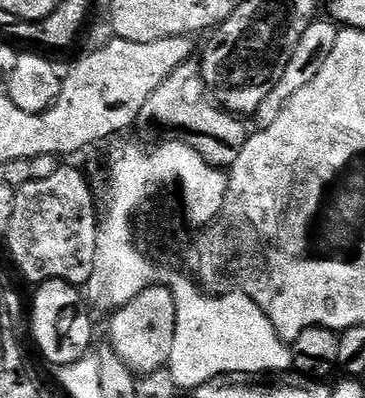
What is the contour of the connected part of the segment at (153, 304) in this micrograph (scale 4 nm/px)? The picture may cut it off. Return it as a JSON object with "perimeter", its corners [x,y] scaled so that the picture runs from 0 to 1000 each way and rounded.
{"perimeter":[[[455,719],[384,724],[375,736],[312,786],[293,862],[367,937],[395,947],[463,910],[485,834],[485,746]]]}

